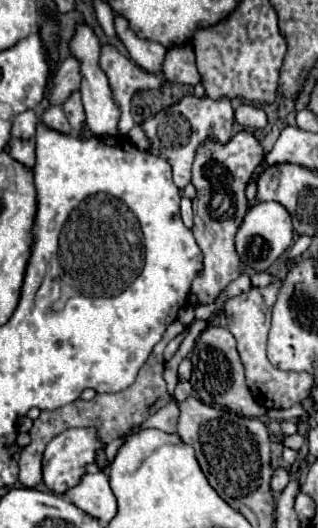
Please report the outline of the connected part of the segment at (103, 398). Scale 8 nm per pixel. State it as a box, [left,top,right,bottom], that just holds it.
[19,321,179,487]

